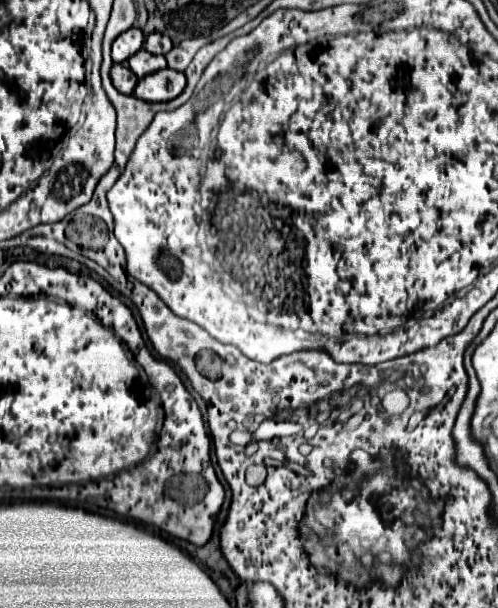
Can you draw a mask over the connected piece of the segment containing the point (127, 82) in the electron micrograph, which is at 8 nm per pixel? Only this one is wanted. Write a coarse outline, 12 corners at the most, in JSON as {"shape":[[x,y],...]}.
{"shape":[[125,66],[111,68],[113,86],[133,94],[139,78]]}

